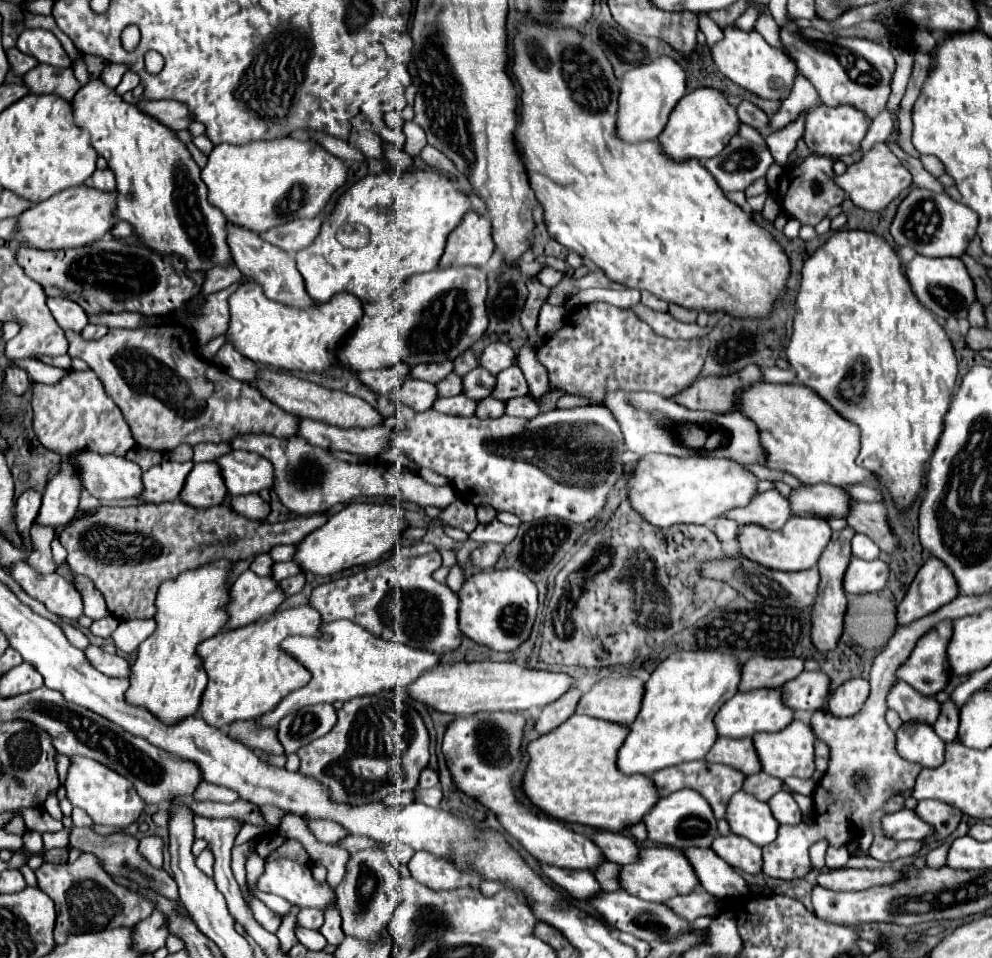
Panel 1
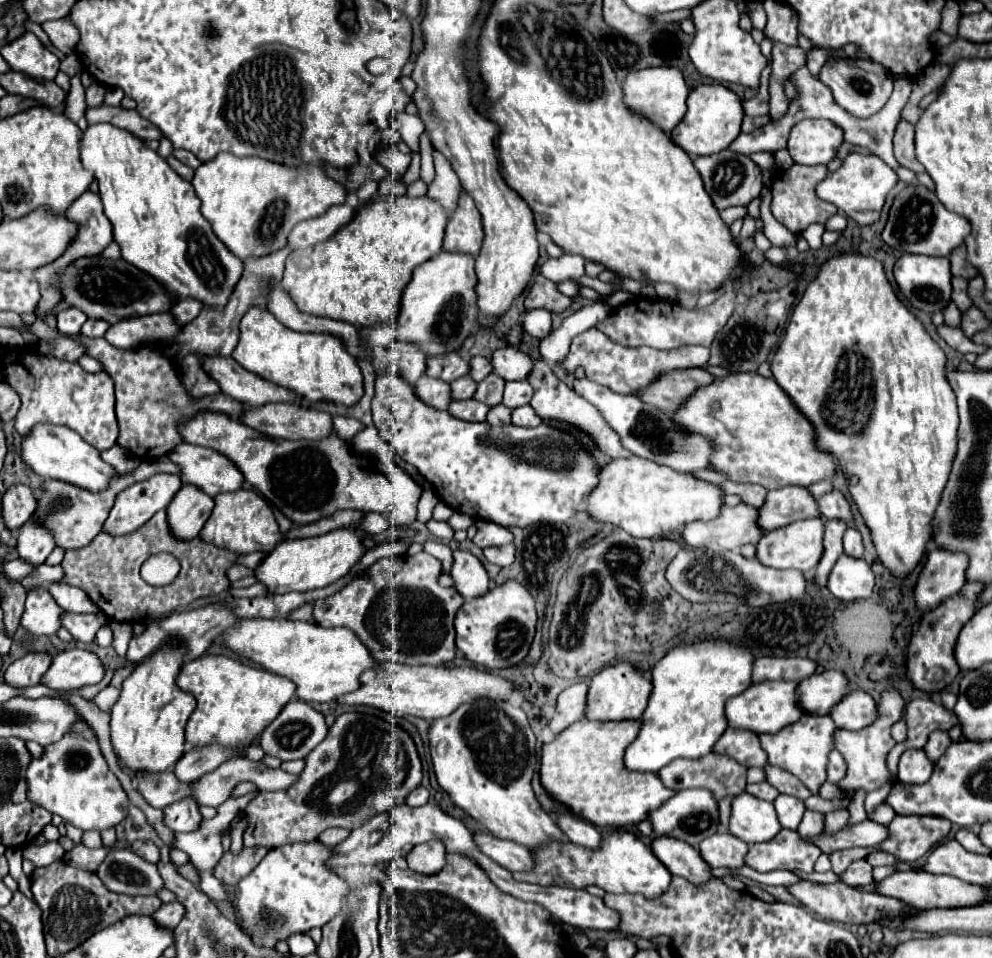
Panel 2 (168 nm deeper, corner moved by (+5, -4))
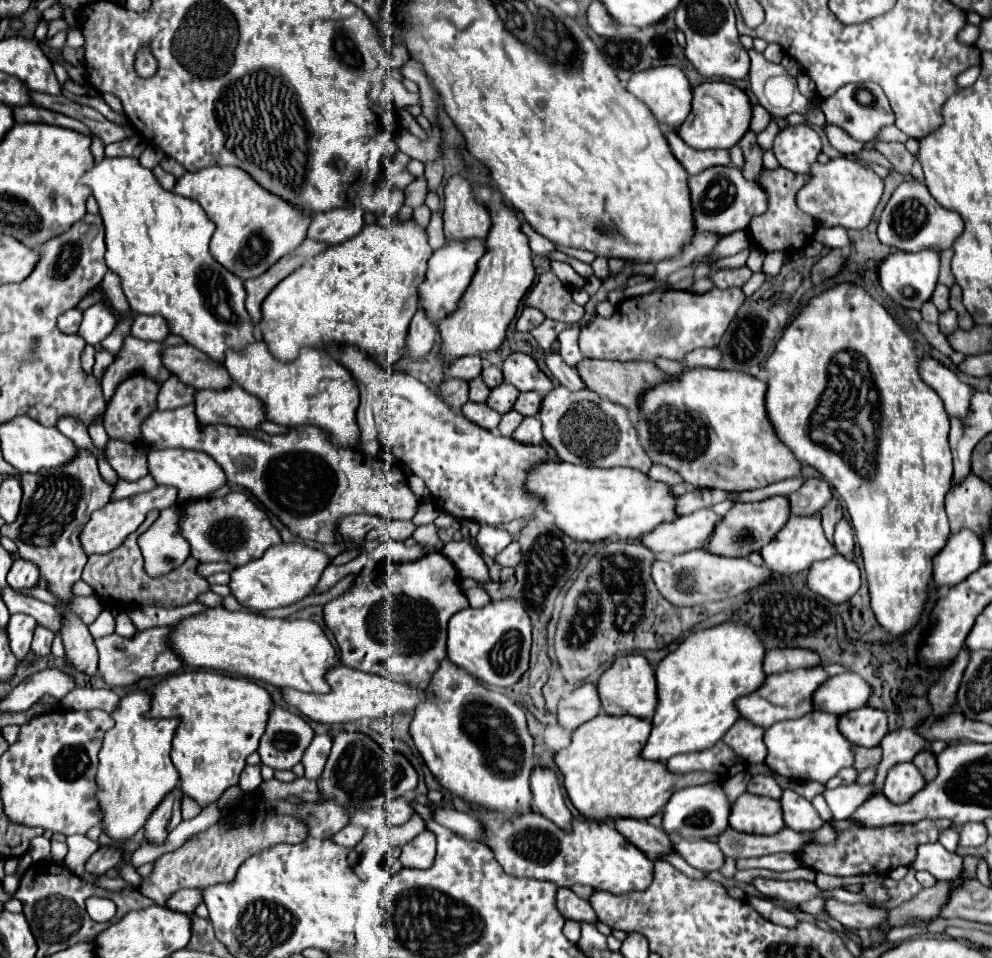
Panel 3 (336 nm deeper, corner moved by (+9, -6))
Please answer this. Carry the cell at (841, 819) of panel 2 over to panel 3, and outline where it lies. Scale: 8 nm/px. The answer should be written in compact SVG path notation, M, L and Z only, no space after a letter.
M899 728L895 732L889 732L881 742L883 758L881 758L881 764L877 768L877 778L875 778L875 784L879 786L879 792L883 788L885 774L891 766L895 766L899 762L911 762L915 758L915 754L919 754L927 746L929 746L929 742L921 734L917 734L915 730Z

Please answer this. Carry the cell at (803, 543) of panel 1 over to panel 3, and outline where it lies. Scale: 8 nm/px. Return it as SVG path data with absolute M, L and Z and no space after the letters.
M792 515L787 524L773 536L773 540L761 550L765 564L779 574L797 574L801 570L809 570L809 566L817 560L825 560L835 554L835 546L827 540L819 516Z

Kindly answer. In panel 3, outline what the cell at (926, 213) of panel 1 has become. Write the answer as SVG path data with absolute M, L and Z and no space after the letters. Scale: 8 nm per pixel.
M915 178L905 180L897 186L893 196L889 198L881 218L879 218L879 230L877 236L883 244L905 250L905 252L919 252L925 248L931 250L947 250L953 246L955 238L963 232L963 220L959 214L941 208L933 196L929 194L927 186Z

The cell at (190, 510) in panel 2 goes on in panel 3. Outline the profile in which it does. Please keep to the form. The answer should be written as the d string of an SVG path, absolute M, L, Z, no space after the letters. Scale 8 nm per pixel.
M177 506L165 508L159 516L159 520L139 536L139 548L145 560L145 572L151 578L165 576L179 568L189 554L189 542L179 532L179 516L181 510Z

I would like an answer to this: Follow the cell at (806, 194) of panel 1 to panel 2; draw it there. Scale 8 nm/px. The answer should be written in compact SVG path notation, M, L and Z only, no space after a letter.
M793 164L789 170L783 170L781 174L777 174L777 178L771 184L771 212L773 216L793 234L801 234L809 224L813 222L827 222L829 216L837 214L839 208L831 206L829 202L823 202L817 194L815 194L815 186L825 180L827 176L827 168L825 166L803 166L803 164Z

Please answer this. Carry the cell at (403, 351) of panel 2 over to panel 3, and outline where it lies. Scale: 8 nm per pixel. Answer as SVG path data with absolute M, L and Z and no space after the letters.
M419 308L417 314L411 320L409 326L409 338L407 338L407 356L425 356L437 336L437 326L427 318L425 310Z

